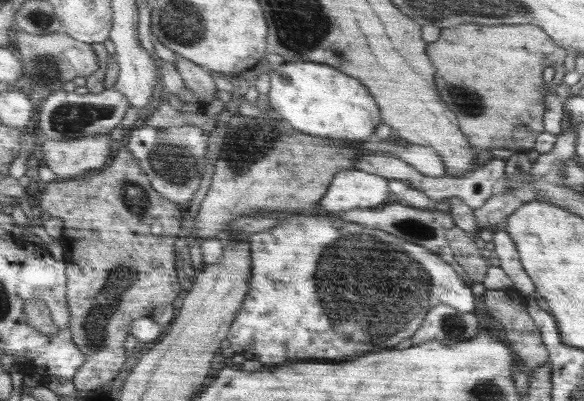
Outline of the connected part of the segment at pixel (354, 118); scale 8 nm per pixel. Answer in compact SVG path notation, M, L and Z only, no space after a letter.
M313 61L283 63L272 67L269 78L268 97L272 109L296 131L320 138L364 142L374 127L382 123L378 103L367 87L334 66Z

